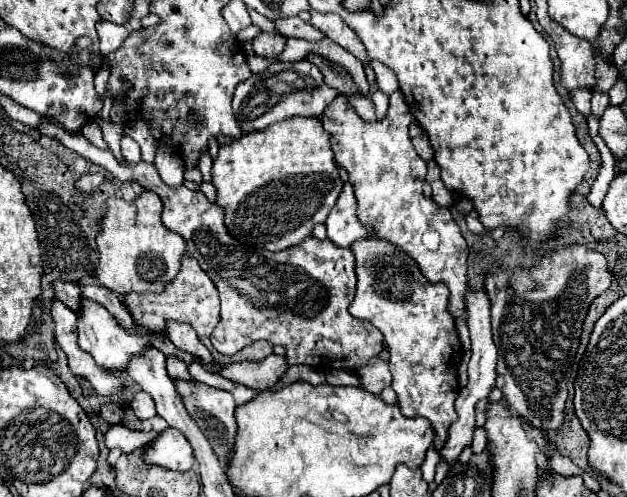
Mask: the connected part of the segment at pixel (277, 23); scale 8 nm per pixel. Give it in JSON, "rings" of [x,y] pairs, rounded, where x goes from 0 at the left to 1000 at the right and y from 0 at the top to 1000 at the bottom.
{"rings":[[[459,32],[459,36],[443,36],[437,40],[437,56],[463,76],[485,76],[494,85],[514,80],[517,68],[510,60],[504,60],[498,48],[485,44],[478,32]]]}

